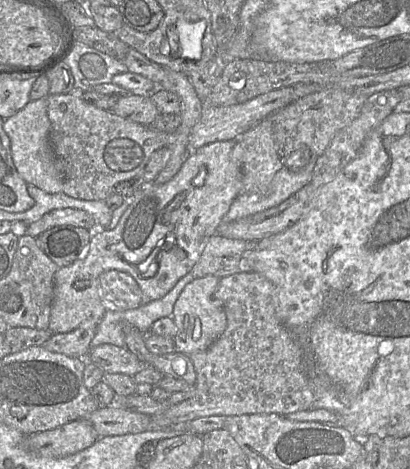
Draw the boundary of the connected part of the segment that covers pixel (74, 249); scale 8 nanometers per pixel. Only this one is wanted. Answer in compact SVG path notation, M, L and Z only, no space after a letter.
M72 225L48 229L36 239L43 252L60 268L73 264L86 252L94 231Z

